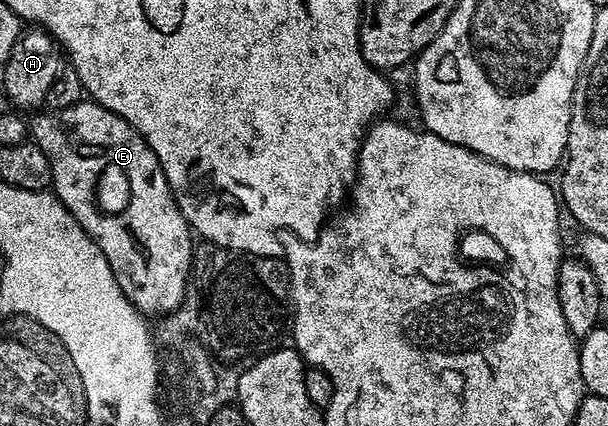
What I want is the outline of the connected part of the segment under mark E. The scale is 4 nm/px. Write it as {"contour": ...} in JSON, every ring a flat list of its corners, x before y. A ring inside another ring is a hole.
{"contour":[[95,101,87,102,76,103,73,107,64,107,61,111,45,110,43,113,40,113,45,113,45,115,37,114,35,116,37,119,33,118,31,120,31,138,40,146,42,153,46,153,46,157,50,161,50,169,52,170,51,190,56,198,60,200,61,205,75,217,78,225,82,225,84,232,96,242,98,249,102,249,102,253,114,273,114,281,118,281,118,289,122,289,122,293,126,293,126,297,136,307,137,311,145,317,168,314,168,316,171,316,183,305,185,295,190,291,188,274,192,271,192,239,194,240,194,232,189,227,186,217,182,217,182,213,178,209,176,199,173,197,172,190,168,184,168,178,166,173,162,173,162,165,158,161,154,149,150,149,146,140,118,113,106,109,101,103]]}

